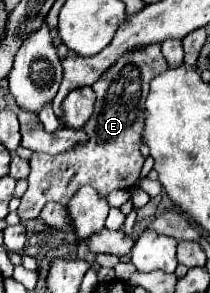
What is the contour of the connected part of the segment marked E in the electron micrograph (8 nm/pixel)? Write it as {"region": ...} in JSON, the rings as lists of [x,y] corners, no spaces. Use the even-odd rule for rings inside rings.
{"region":[[[150,45],[124,55],[106,73],[102,73],[102,77],[92,85],[96,91],[94,113],[82,127],[82,131],[88,135],[86,145],[74,145],[74,149],[58,155],[34,153],[30,157],[28,189],[22,195],[20,207],[16,211],[22,223],[36,219],[50,201],[68,209],[70,197],[74,197],[74,193],[84,185],[94,187],[100,197],[106,197],[114,189],[132,189],[144,165],[138,143],[142,141],[142,129],[146,121],[144,103],[148,85],[154,77],[158,77],[158,73],[164,73],[166,69],[168,63],[162,57],[160,45]]]}

